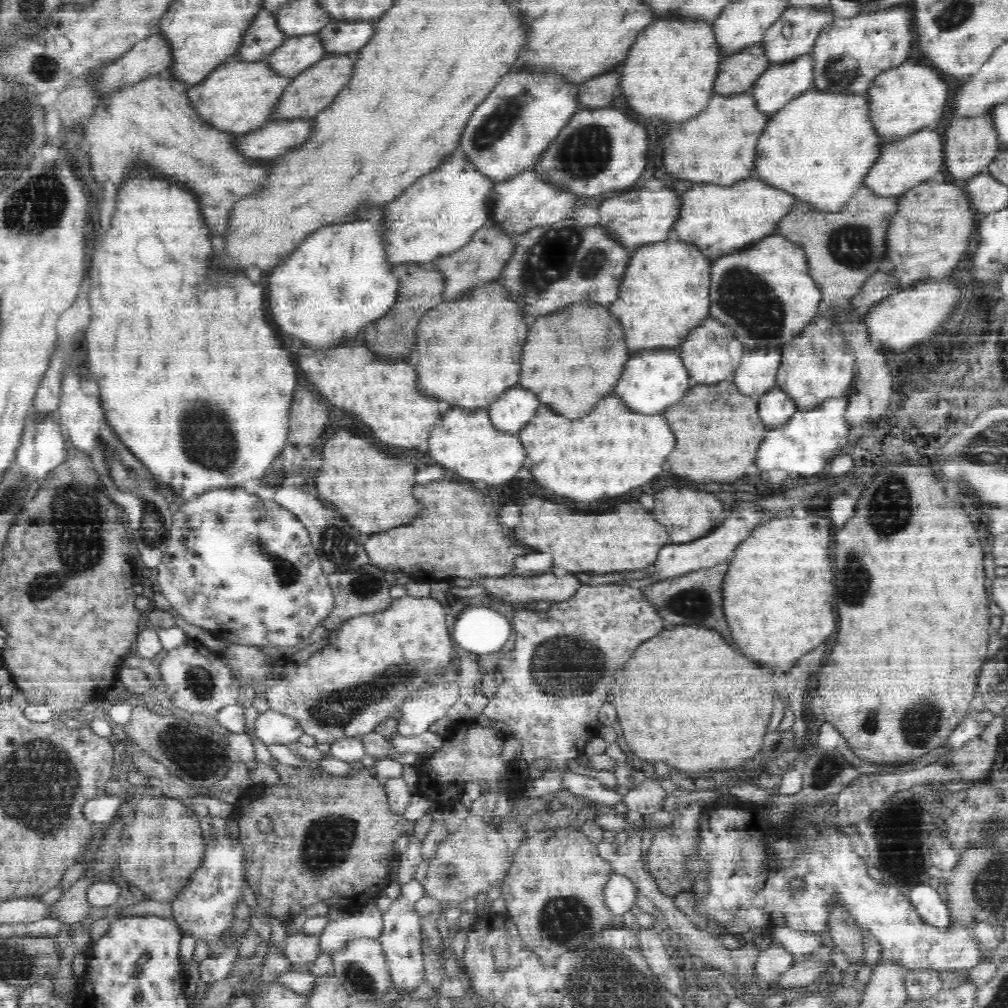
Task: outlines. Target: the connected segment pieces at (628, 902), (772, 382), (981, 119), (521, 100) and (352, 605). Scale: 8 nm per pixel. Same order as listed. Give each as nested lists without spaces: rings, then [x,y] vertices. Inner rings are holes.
[[[614,873],[605,888],[606,904],[619,916],[626,914],[628,910],[636,911],[638,892],[639,888],[631,878]]]
[[[744,349],[739,367],[732,379],[738,392],[758,397],[776,385],[776,371],[781,362],[781,351]]]
[[[990,113],[974,118],[958,119],[956,124],[946,128],[943,144],[943,158],[945,158],[950,178],[956,180],[970,181],[976,175],[986,171],[990,164],[1000,153],[996,131],[990,123]]]
[[[506,74],[466,120],[455,151],[496,183],[529,169],[560,128],[579,111],[576,84],[551,74]]]
[[[369,563],[355,570],[348,570],[348,572],[328,574],[330,587],[334,590],[336,608],[326,620],[322,621],[324,628],[334,634],[334,628],[342,628],[348,619],[355,616],[388,611],[395,599],[390,596],[392,585],[386,580],[386,573],[388,572],[381,567]]]

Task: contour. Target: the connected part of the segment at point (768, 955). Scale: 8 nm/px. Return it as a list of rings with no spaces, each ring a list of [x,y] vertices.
[[[771,943],[768,948],[762,950],[757,960],[760,978],[765,978],[768,982],[779,980],[780,975],[794,966],[794,954],[786,950],[780,944]]]

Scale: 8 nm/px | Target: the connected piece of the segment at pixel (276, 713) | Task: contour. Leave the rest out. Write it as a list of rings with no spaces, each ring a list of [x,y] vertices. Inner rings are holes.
[[[272,708],[252,715],[252,721],[255,736],[259,737],[266,745],[287,745],[298,740],[305,733],[298,720],[288,716],[285,712]]]

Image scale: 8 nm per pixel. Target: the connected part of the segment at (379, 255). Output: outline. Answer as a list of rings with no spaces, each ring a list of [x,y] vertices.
[[[382,208],[380,209],[372,209],[366,211],[361,214],[358,222],[350,222],[346,224],[338,224],[338,226],[328,226],[328,228],[324,228],[324,230],[318,230],[318,232],[314,232],[314,234],[310,234],[304,242],[302,242],[302,246],[288,258],[288,262],[284,264],[284,266],[276,266],[274,268],[274,272],[270,274],[270,278],[268,278],[268,298],[266,298],[266,302],[268,302],[268,310],[272,310],[272,314],[270,314],[270,318],[272,318],[272,322],[284,332],[284,334],[288,334],[288,336],[296,336],[296,338],[300,338],[308,348],[330,348],[330,346],[338,346],[340,343],[339,340],[346,337],[352,337],[355,335],[360,335],[362,332],[362,328],[376,321],[377,318],[385,318],[387,312],[396,304],[396,290],[398,290],[398,281],[394,277],[392,277],[391,268],[388,263],[386,263],[386,257],[384,257],[384,251],[382,251],[382,243],[380,243],[380,231],[378,231],[378,222],[380,222]]]

